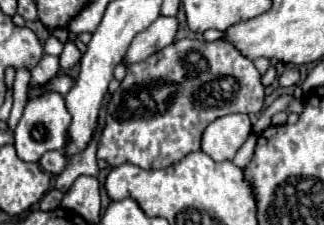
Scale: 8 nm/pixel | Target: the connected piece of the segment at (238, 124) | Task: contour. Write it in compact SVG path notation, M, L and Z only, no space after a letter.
M227 114L213 120L201 138L201 150L213 160L233 160L235 152L251 134L251 122L247 114Z

